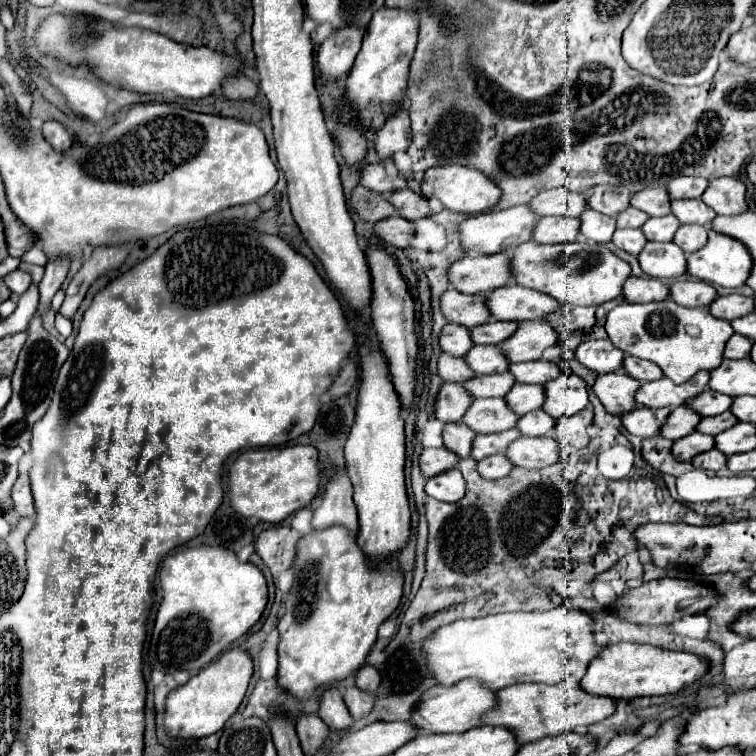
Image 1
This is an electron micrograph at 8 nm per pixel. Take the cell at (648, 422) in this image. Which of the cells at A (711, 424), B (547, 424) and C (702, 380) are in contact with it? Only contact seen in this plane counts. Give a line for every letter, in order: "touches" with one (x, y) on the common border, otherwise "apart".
A: apart
B: apart
C: touches (659, 407)

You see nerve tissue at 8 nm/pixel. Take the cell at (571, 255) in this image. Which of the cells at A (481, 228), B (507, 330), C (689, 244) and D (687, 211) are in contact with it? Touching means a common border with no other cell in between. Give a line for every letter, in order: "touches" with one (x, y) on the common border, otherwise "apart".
A: touches (521, 243)
B: apart
C: apart
D: apart

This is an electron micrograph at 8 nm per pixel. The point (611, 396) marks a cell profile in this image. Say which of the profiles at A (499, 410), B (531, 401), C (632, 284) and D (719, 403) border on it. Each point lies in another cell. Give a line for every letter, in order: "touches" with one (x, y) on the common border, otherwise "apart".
A: apart
B: apart
C: apart
D: apart

